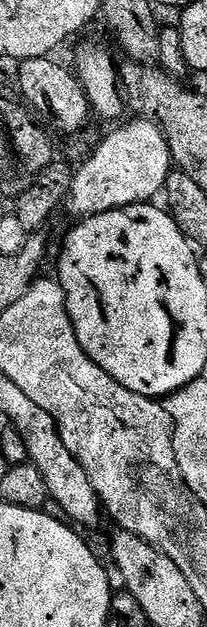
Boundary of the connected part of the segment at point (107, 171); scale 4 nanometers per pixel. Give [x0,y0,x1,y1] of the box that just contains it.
[69,117,173,217]

